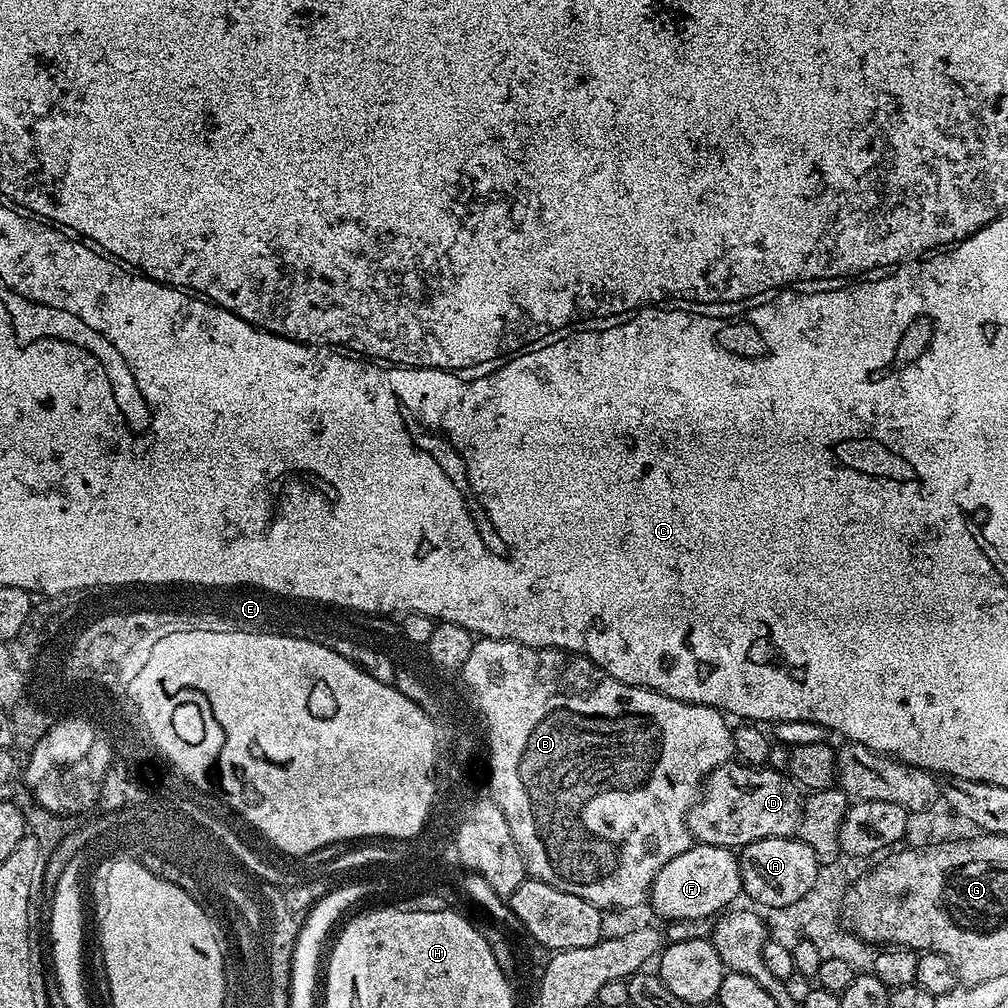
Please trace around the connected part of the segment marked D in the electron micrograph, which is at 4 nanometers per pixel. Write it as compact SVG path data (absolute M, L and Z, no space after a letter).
M729 762L704 780L688 812L688 829L695 843L739 850L762 838L791 837L799 829L801 811L801 789L785 773L771 766Z

